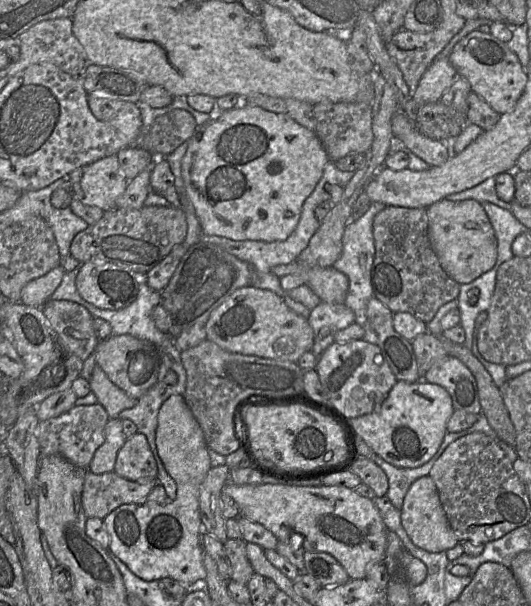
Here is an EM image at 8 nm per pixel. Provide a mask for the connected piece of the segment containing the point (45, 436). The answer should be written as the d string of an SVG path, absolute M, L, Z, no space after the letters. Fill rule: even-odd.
M99 404L74 406L58 417L39 421L35 436L40 446L40 459L45 456L58 454L72 464L87 469L95 451L104 442L104 429L109 417Z

